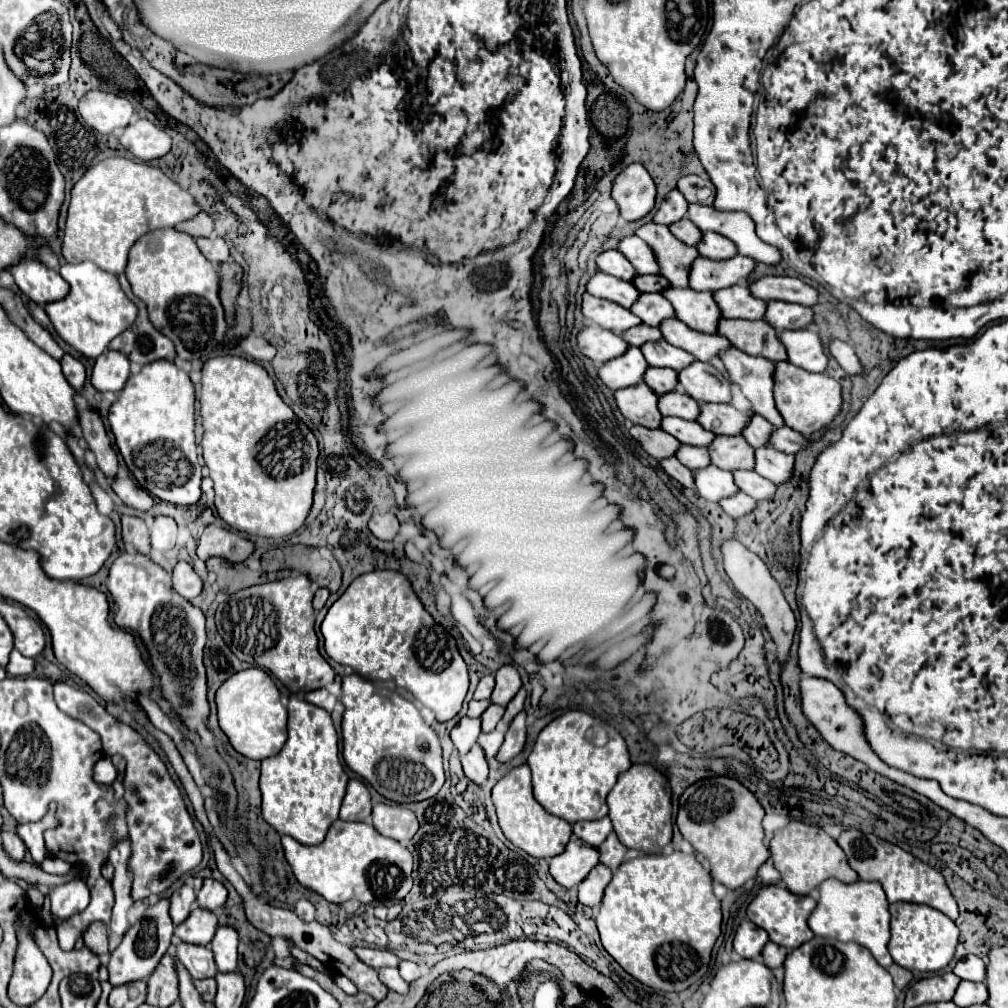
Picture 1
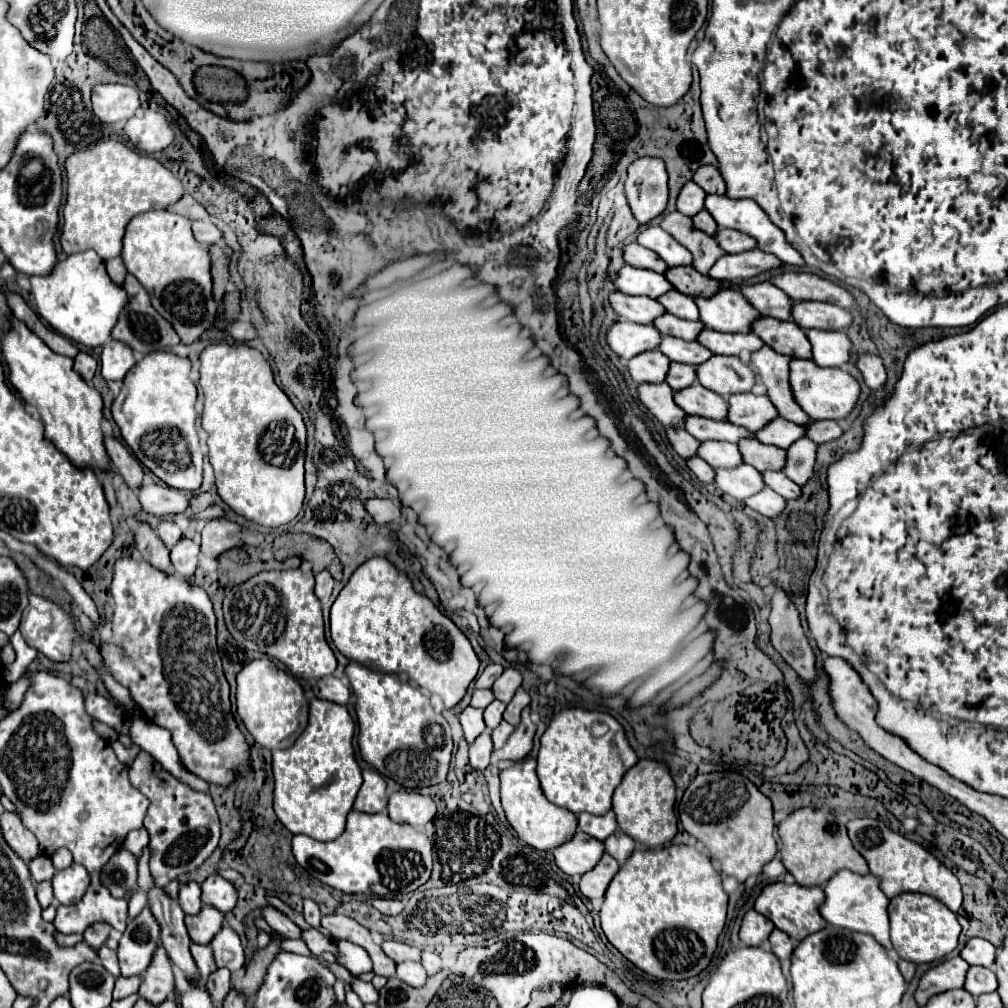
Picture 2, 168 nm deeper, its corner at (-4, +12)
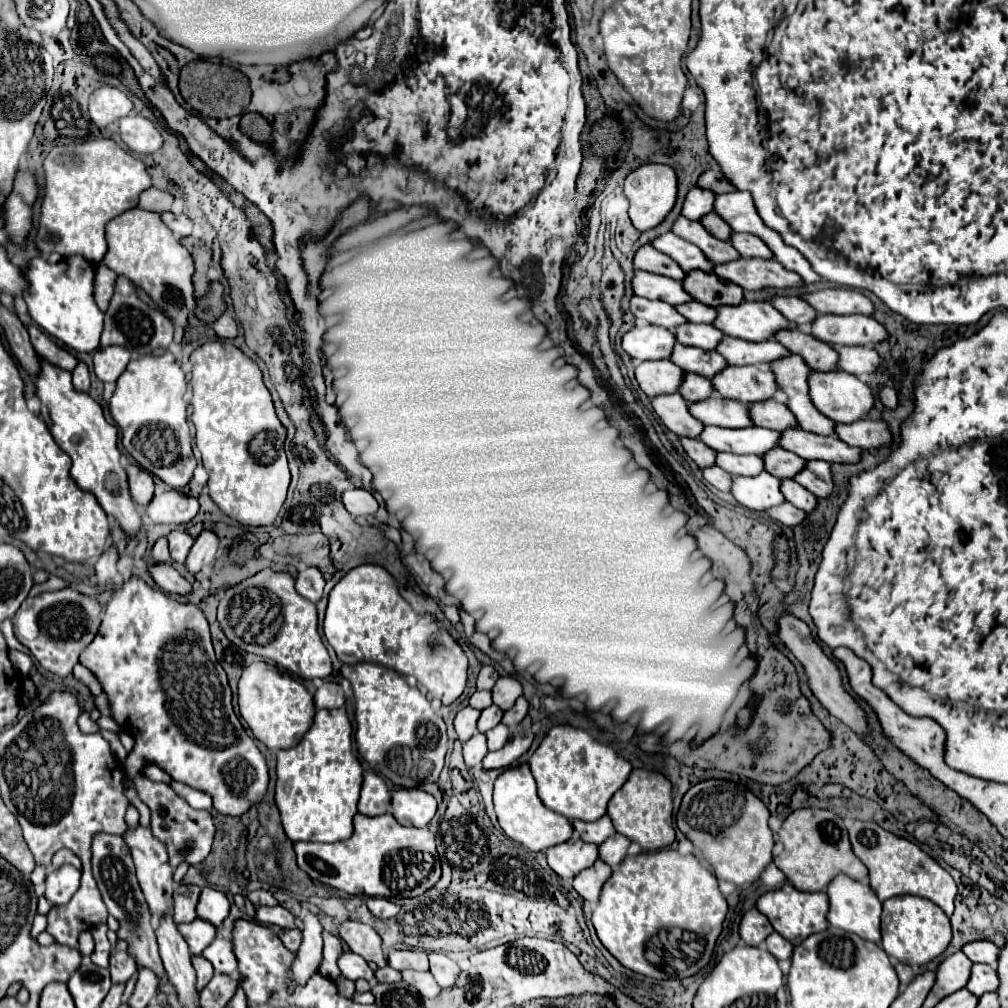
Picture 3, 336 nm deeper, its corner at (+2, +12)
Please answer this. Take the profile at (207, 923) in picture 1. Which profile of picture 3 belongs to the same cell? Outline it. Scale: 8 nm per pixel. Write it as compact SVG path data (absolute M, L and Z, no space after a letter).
M195 919L191 923L183 923L183 925L179 925L179 929L181 929L181 935L185 937L189 951L193 955L201 955L203 949L215 939L215 927L207 921L201 921L201 919Z

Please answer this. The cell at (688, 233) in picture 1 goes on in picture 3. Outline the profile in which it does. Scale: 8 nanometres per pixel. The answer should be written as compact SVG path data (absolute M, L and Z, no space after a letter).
M715 213L705 215L705 217L701 219L701 223L703 223L705 229L711 231L711 235L715 235L717 239L725 239L725 241L727 241L727 239L733 235L733 229L731 229L721 217L717 217Z

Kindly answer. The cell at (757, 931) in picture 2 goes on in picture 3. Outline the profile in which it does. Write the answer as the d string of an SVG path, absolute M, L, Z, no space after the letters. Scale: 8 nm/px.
M751 909L743 915L741 925L739 925L739 933L747 945L759 945L761 941L765 941L767 935L773 933L773 925L757 909Z

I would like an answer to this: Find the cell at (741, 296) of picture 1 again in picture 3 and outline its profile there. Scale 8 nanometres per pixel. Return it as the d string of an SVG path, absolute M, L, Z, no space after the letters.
M773 297L773 307L779 309L793 325L811 325L817 311L801 297Z

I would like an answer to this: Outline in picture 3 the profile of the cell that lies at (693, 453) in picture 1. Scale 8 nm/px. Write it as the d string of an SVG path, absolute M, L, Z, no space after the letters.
M719 453L717 455L717 465L733 475L743 475L743 477L753 477L765 471L763 459L757 455L735 455L735 453Z

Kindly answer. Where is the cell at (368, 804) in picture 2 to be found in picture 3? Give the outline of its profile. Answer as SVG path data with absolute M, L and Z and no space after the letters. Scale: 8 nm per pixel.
M367 771L361 789L361 799L359 799L359 813L371 817L383 815L389 811L389 803L391 803L391 793L385 781L377 773Z

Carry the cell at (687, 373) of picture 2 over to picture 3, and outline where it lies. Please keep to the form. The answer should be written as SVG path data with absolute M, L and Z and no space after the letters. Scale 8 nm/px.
M687 373L679 393L685 397L687 403L697 403L697 401L705 401L711 395L715 395L715 387L713 387L711 379L705 379L695 373Z

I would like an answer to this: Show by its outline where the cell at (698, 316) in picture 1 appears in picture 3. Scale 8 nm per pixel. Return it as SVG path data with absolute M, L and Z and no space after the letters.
M743 301L737 307L721 307L713 325L729 337L739 337L753 343L769 341L777 331L793 327L775 307L771 307L771 303L759 301Z

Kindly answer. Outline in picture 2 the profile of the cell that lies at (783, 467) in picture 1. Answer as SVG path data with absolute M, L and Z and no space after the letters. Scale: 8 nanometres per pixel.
M807 437L797 439L787 449L787 467L783 467L783 473L797 485L805 485L807 479L813 475L815 449L817 449L817 445Z

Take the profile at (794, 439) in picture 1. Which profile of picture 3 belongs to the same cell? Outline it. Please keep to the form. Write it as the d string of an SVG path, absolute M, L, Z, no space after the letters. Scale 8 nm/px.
M861 419L855 423L837 425L835 433L847 445L861 447L861 449L889 447L893 443L893 433L889 425L881 419Z

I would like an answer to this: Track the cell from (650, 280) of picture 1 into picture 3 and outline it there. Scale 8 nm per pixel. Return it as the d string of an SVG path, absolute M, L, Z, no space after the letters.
M705 271L687 273L683 287L695 301L711 307L739 305L743 301L741 287L737 287L735 283L725 283L725 279L717 279L717 275Z

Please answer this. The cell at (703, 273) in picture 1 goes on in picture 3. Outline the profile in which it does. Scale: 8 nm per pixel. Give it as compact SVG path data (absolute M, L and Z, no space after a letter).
M741 257L737 261L729 261L715 267L715 275L719 275L725 281L737 283L743 289L759 291L765 287L771 289L799 289L803 287L803 279L787 271L779 261L775 259L747 259Z

